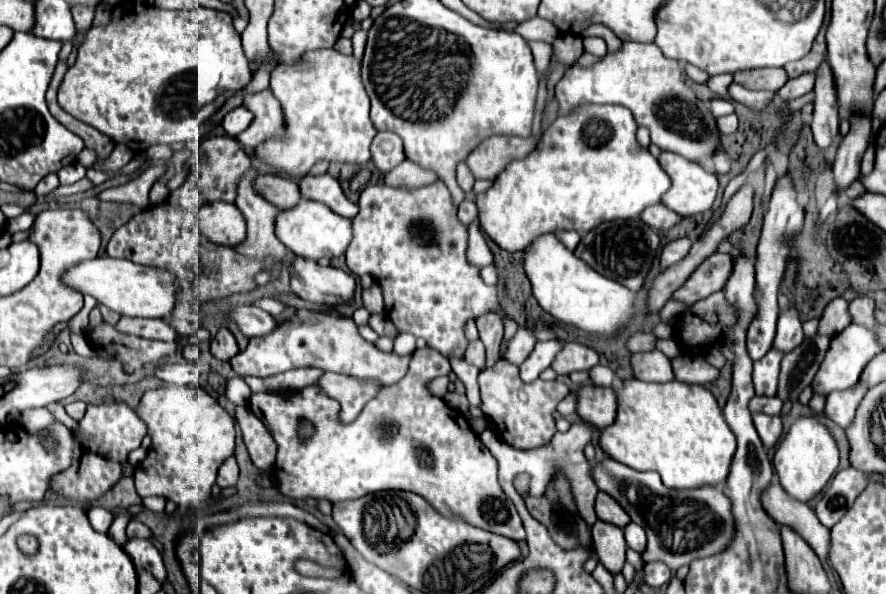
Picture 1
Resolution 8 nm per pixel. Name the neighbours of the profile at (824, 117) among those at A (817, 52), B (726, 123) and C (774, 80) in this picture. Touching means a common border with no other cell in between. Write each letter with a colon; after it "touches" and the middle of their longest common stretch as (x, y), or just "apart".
A: touches (820, 64)
B: apart
C: apart

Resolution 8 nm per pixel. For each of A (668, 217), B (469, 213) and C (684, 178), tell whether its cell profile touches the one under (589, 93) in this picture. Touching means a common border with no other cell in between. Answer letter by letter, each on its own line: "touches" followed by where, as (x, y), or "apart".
A: apart
B: apart
C: touches (681, 155)

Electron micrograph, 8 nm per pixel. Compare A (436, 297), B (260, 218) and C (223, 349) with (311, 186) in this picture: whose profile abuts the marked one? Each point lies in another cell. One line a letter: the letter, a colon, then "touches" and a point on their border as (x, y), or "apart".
A: touches (357, 213)
B: apart
C: apart

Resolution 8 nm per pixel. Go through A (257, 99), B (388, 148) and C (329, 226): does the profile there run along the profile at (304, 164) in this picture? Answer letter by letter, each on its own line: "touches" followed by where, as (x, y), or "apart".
A: touches (283, 121)
B: touches (370, 146)
C: apart

